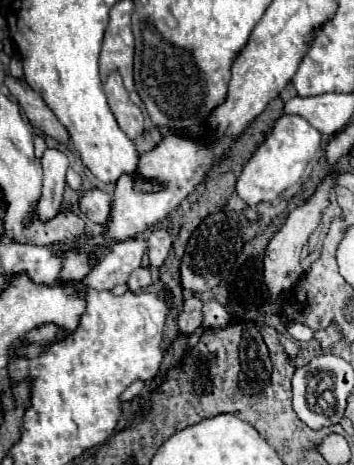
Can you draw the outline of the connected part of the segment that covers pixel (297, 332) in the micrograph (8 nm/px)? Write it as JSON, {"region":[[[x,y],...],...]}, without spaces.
{"region":[[[290,322],[286,330],[288,330],[288,334],[290,334],[292,338],[296,338],[296,340],[300,340],[300,342],[308,342],[308,340],[314,336],[314,332],[312,332],[308,326],[300,324],[300,322]]]}

